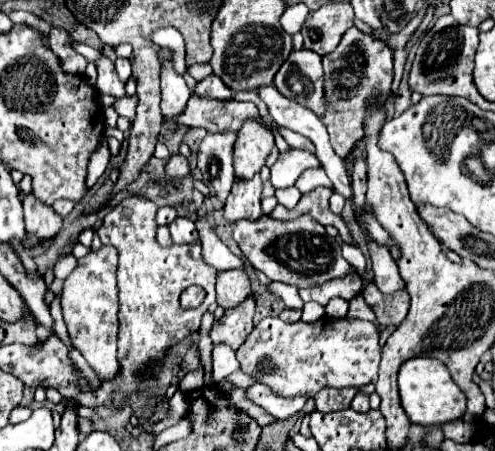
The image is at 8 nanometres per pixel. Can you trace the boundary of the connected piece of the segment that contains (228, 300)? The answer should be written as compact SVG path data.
M245 270L217 272L217 304L223 308L235 308L251 294L249 276Z

